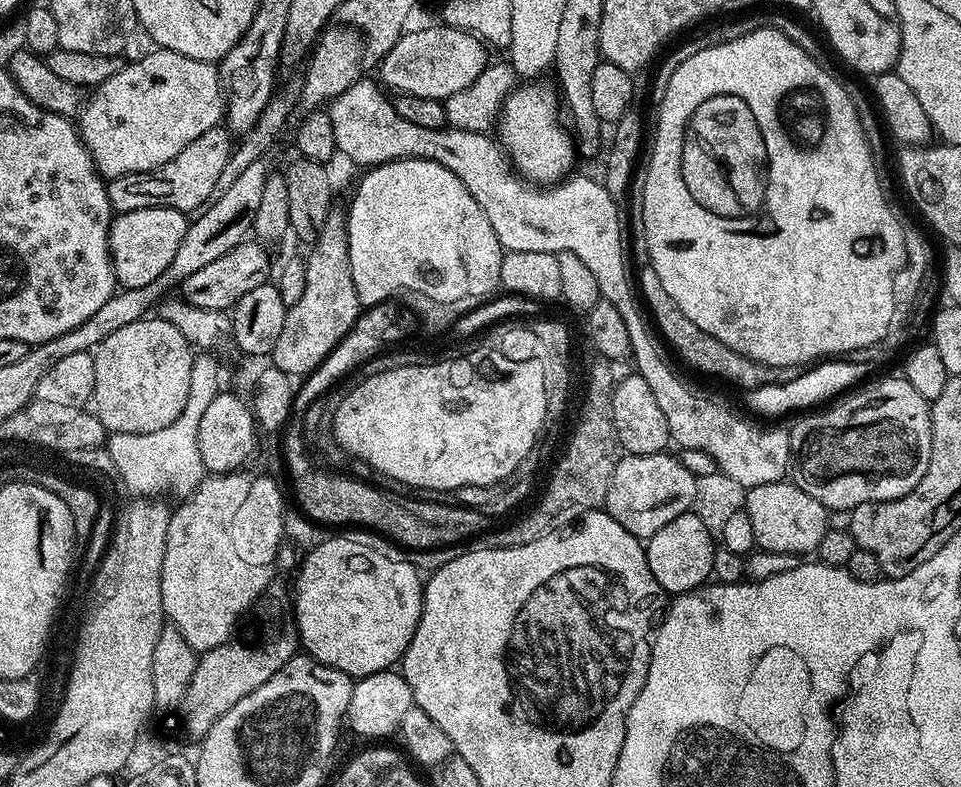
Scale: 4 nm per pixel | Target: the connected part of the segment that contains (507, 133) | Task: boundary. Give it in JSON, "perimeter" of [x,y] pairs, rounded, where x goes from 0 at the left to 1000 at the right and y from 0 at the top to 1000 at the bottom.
{"perimeter":[[[566,104],[542,105],[530,119],[519,146],[518,177],[545,227],[573,236],[596,217],[595,207],[601,203],[601,193],[592,164],[585,156],[585,132],[580,113],[573,105],[562,105]]]}

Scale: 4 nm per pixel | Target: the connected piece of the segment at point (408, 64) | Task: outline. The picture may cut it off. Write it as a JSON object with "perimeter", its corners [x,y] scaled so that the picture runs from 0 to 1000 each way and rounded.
{"perimeter":[[[465,30],[435,39],[426,37],[395,79],[394,100],[402,112],[410,113],[411,118],[452,125],[460,130],[487,112],[505,89],[510,76],[505,62],[507,60],[499,55],[495,43]]]}

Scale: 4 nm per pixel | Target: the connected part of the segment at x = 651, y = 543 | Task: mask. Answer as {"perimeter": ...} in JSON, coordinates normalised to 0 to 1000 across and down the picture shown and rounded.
{"perimeter":[[[723,649],[712,651],[701,658],[701,663],[693,663],[693,668],[672,689],[676,729],[681,729],[687,748],[698,755],[720,752],[729,746],[742,731],[741,710],[745,699],[743,684]]]}

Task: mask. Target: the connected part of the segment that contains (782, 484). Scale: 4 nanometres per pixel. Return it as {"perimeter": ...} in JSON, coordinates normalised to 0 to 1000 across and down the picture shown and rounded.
{"perimeter":[[[819,609],[777,621],[772,649],[780,658],[787,696],[796,701],[817,701],[827,706],[837,701],[848,703],[863,672],[863,647],[856,645],[847,633],[843,633],[843,628],[839,628],[839,623]]]}

